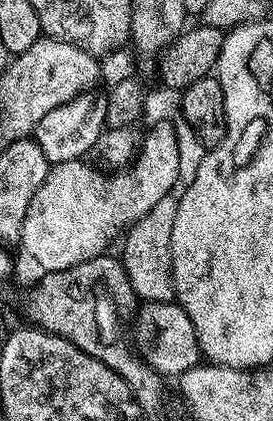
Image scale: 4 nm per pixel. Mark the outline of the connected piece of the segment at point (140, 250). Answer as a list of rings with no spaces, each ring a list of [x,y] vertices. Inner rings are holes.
[[[174,110],[168,116],[171,126],[176,130],[176,147],[180,149],[180,174],[176,178],[176,186],[144,214],[125,233],[126,245],[120,251],[120,259],[128,274],[128,282],[132,282],[132,290],[138,295],[139,301],[147,304],[171,302],[174,300],[174,283],[172,282],[172,222],[176,222],[176,210],[184,190],[196,178],[196,170],[200,170],[200,162],[204,162],[207,149],[200,142],[196,130],[188,126],[181,110]]]

